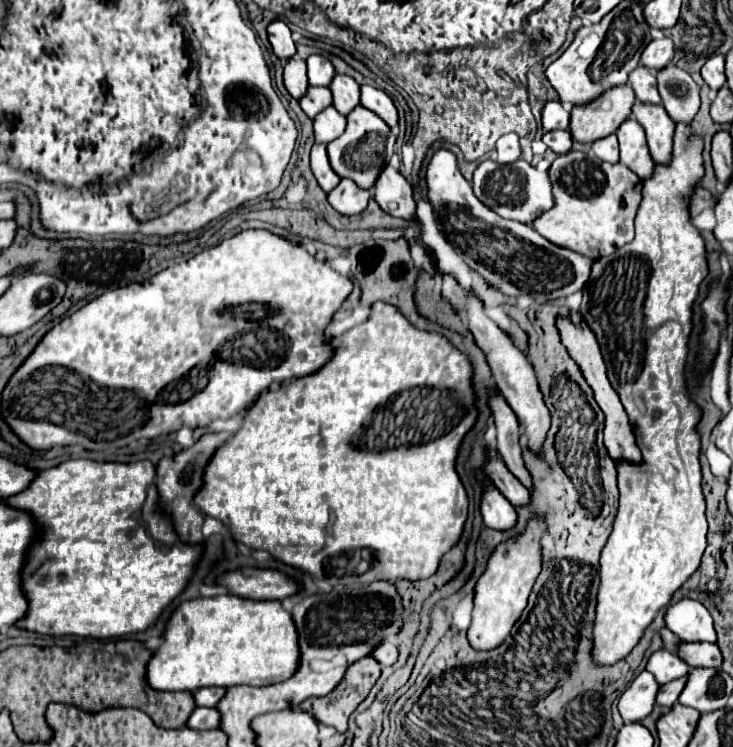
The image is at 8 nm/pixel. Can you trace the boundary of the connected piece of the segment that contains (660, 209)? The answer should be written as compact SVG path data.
M684 124L676 126L672 162L668 166L656 166L654 176L644 182L644 190L642 190L644 200L642 200L638 216L636 216L636 238L630 244L618 248L616 254L610 254L606 258L594 260L594 266L590 270L590 282L586 282L586 288L588 288L588 294L590 294L590 314L592 314L594 322L600 324L600 328L604 330L604 336L606 336L608 380L610 380L612 388L618 392L624 410L628 412L630 424L634 426L636 444L638 444L638 448L642 452L642 458L644 458L642 464L630 464L630 462L618 462L616 464L616 468L618 468L618 488L620 488L620 508L618 508L618 514L616 514L616 520L614 520L614 530L612 530L612 534L610 534L610 538L608 538L608 542L602 548L602 554L600 554L600 586L598 586L598 598L596 598L596 618L594 618L592 650L590 650L592 662L596 666L600 666L600 664L602 666L612 666L612 664L620 662L622 658L626 658L626 654L632 652L632 648L640 642L644 630L650 626L650 622L654 620L654 616L658 614L658 610L664 608L664 606L668 606L668 602L672 600L674 592L690 578L692 572L698 570L700 558L702 558L704 548L706 548L706 528L708 528L708 524L706 524L706 516L704 516L706 502L704 502L702 486L700 486L700 480L702 480L700 462L698 462L700 436L696 432L696 424L700 420L700 408L688 398L688 394L686 394L686 382L684 382L684 364L686 364L686 354L688 354L688 336L690 336L690 330L692 330L692 322L690 322L692 310L690 308L692 308L692 304L694 304L694 300L698 296L698 286L708 276L708 264L706 264L706 258L704 258L704 240L702 240L698 228L694 228L690 224L690 214L688 214L686 200L690 196L690 190L704 176L704 166L702 166L702 138L686 134L684 130L686 130Z

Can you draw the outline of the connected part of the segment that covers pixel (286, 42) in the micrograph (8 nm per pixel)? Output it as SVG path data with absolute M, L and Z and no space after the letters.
M274 20L274 22L268 24L266 32L268 32L268 42L270 42L274 54L276 54L282 62L288 60L288 58L292 58L292 56L296 54L296 46L294 46L294 42L292 42L292 38L290 38L290 28L288 28L286 22Z

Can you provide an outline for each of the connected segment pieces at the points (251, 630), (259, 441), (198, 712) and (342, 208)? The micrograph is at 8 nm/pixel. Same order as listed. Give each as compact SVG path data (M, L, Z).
M214 596L214 598L196 598L182 602L168 618L162 634L164 642L152 652L152 658L146 666L146 682L154 690L170 692L194 692L206 686L230 688L236 684L248 686L270 686L282 680L288 680L300 660L298 652L298 634L290 614L282 608L278 600L248 600L238 596Z
M374 302L370 318L360 326L346 330L342 336L330 338L330 346L334 350L334 358L330 358L330 362L326 362L322 370L316 370L306 378L284 382L280 384L278 390L268 390L260 394L258 400L248 408L248 412L244 412L240 430L232 438L228 438L214 452L214 458L208 462L204 470L202 488L194 498L194 506L202 514L220 520L236 542L246 544L252 550L264 550L272 558L280 560L282 564L302 570L314 576L316 580L322 578L330 586L368 584L374 580L392 582L396 578L406 578L406 580L430 578L438 570L440 558L458 542L462 534L462 526L468 516L466 490L462 488L462 482L454 472L454 462L456 462L456 448L462 436L472 428L476 420L476 406L470 388L470 376L472 376L470 362L444 336L416 330L398 312L398 308L384 302Z
M194 708L194 714L186 720L186 728L212 730L220 724L220 714L216 708Z
M348 178L346 180L340 180L340 184L328 194L328 202L330 206L344 214L344 216L352 216L352 214L360 214L366 204L368 204L368 190L362 190L358 188L354 182L350 182Z

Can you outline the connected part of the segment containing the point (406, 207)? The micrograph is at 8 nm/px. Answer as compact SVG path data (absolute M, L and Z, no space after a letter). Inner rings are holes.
M386 166L384 172L378 176L374 188L376 188L376 202L386 214L404 220L418 220L416 202L412 198L412 186L398 170Z

